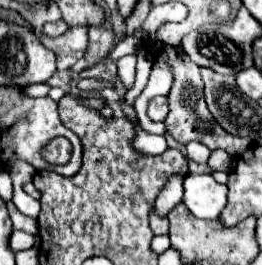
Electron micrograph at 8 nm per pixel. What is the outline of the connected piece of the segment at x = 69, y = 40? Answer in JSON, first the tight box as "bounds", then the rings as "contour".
{"bounds":[40,25,88,71],"contour":[[[88,25],[80,27],[70,27],[64,35],[60,37],[48,37],[42,35],[40,41],[52,49],[58,57],[58,71],[72,67],[86,51],[88,47]]]}

